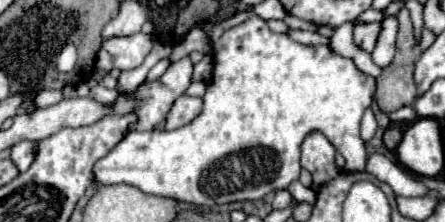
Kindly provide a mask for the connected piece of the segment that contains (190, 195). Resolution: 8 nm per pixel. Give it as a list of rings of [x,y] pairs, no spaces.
[[[250,16],[246,22],[232,26],[228,30],[224,30],[224,34],[216,40],[214,44],[214,70],[212,70],[212,80],[208,82],[208,90],[204,94],[204,110],[200,116],[196,116],[194,122],[190,122],[184,128],[178,128],[174,132],[164,132],[164,130],[148,130],[148,132],[138,132],[132,130],[128,132],[104,158],[100,158],[94,164],[94,184],[96,186],[104,186],[104,184],[130,184],[140,188],[146,194],[160,194],[166,198],[176,198],[180,202],[190,202],[190,204],[198,204],[198,206],[214,206],[214,204],[230,204],[230,202],[244,202],[244,200],[258,200],[264,198],[270,192],[276,192],[280,188],[288,188],[288,184],[292,180],[298,180],[300,176],[300,142],[306,138],[306,134],[310,134],[312,130],[320,130],[326,134],[326,138],[332,142],[332,146],[342,152],[342,156],[346,158],[346,166],[350,172],[362,172],[366,166],[366,148],[364,142],[360,138],[360,120],[366,108],[370,108],[372,104],[372,96],[374,96],[374,78],[362,74],[352,60],[342,58],[338,54],[334,54],[328,46],[304,46],[298,44],[294,40],[290,40],[286,34],[276,34],[272,32],[266,22],[258,16]]]

